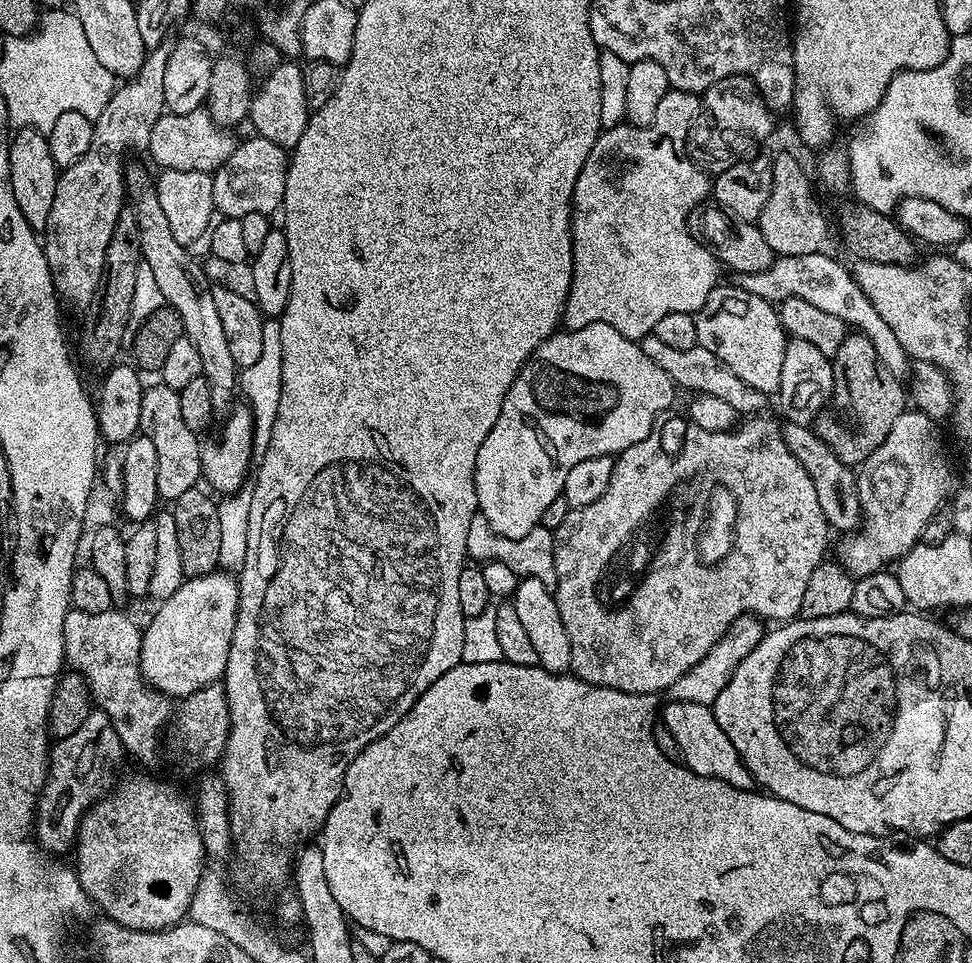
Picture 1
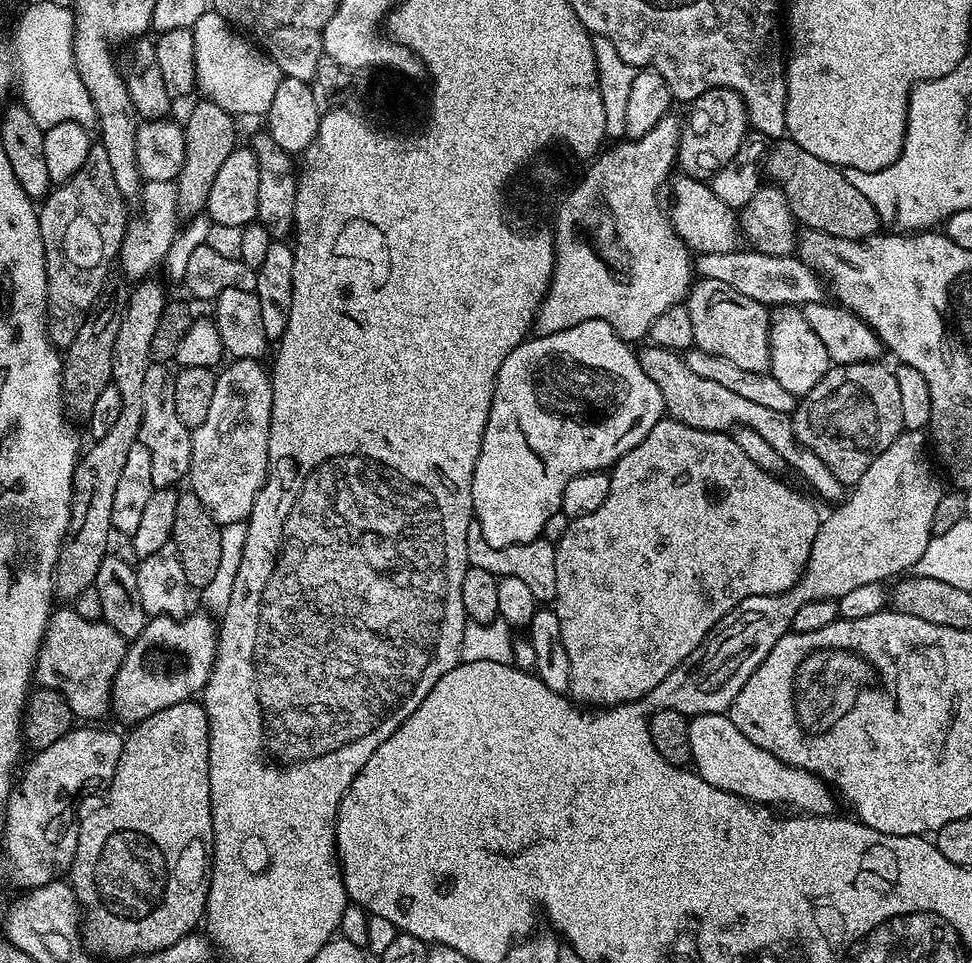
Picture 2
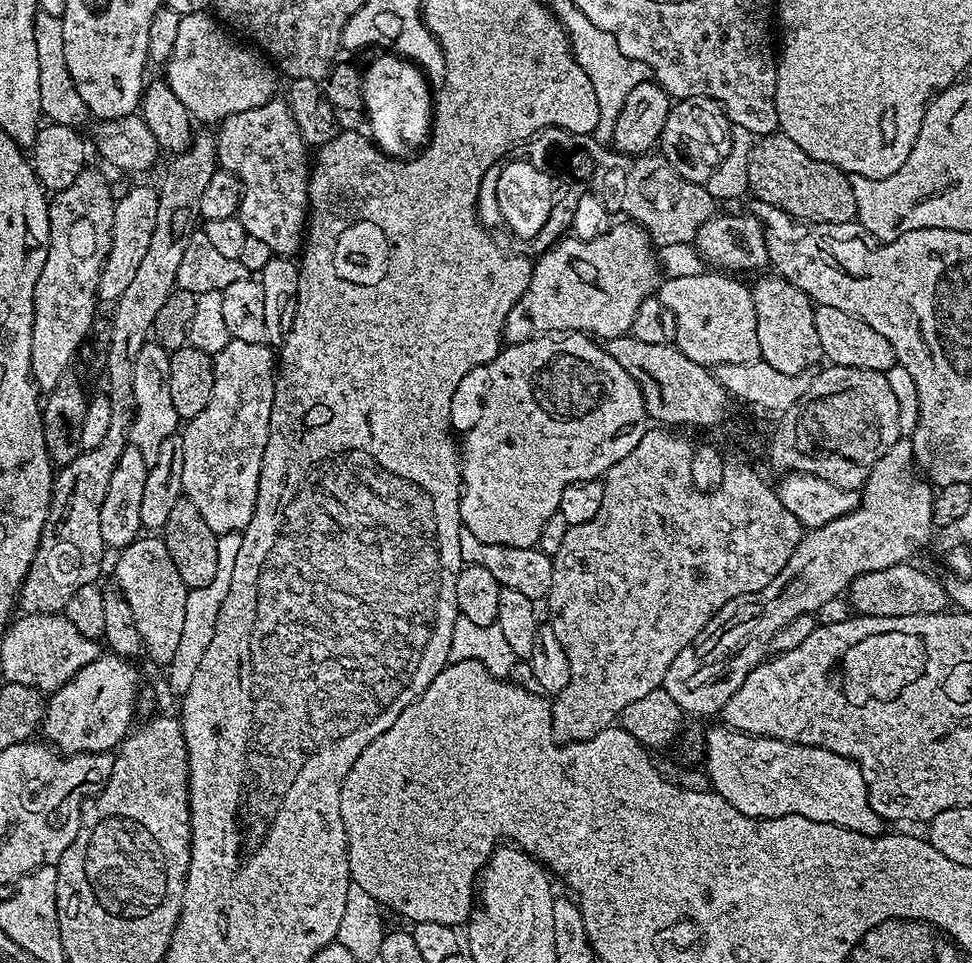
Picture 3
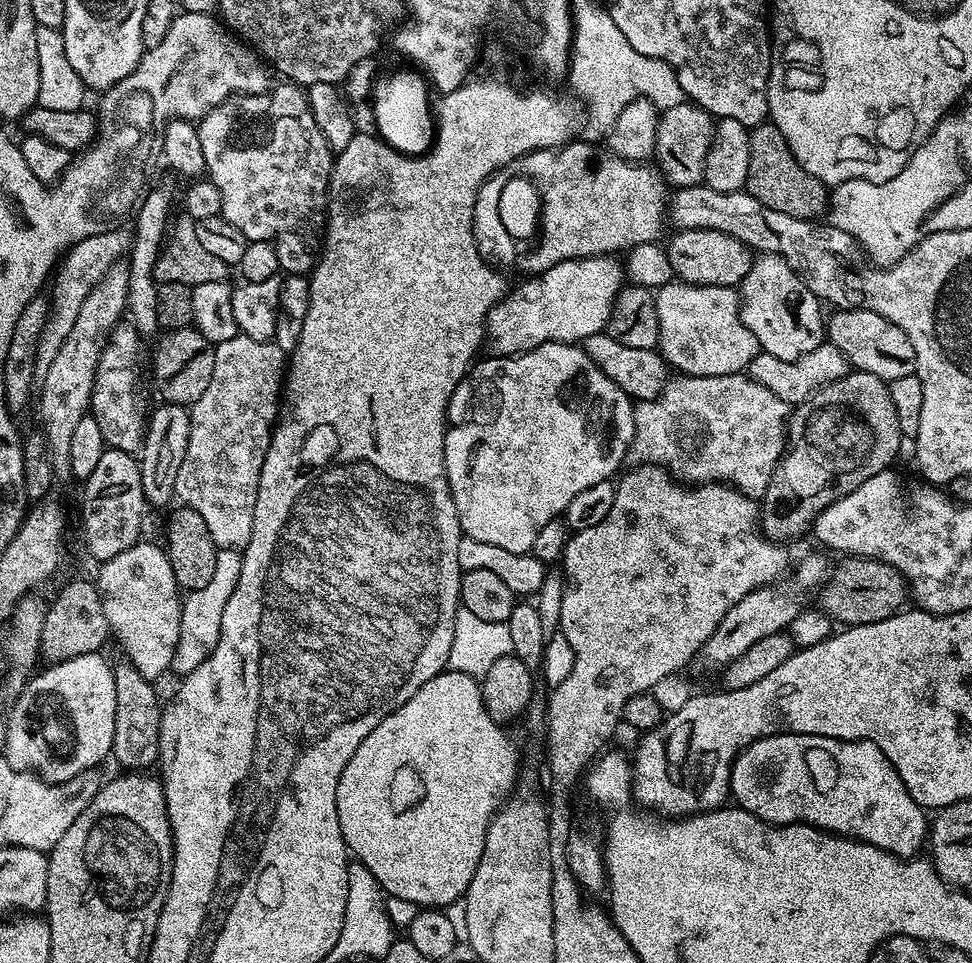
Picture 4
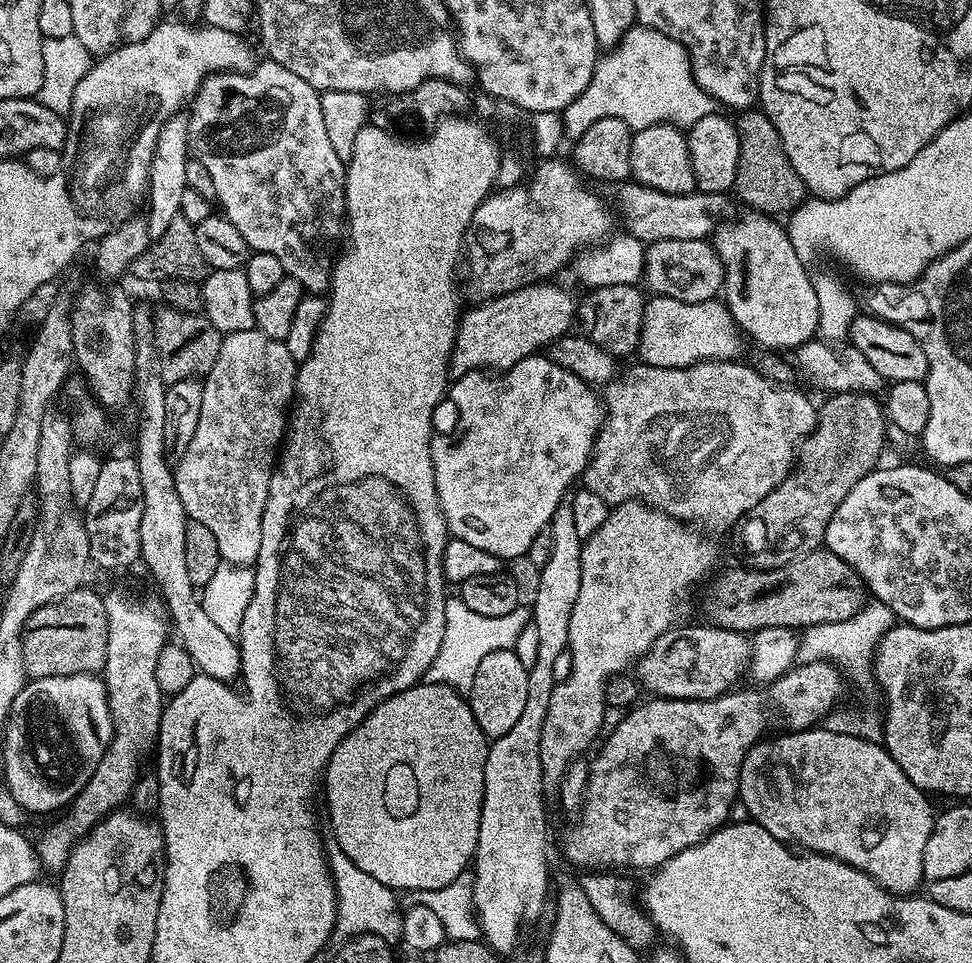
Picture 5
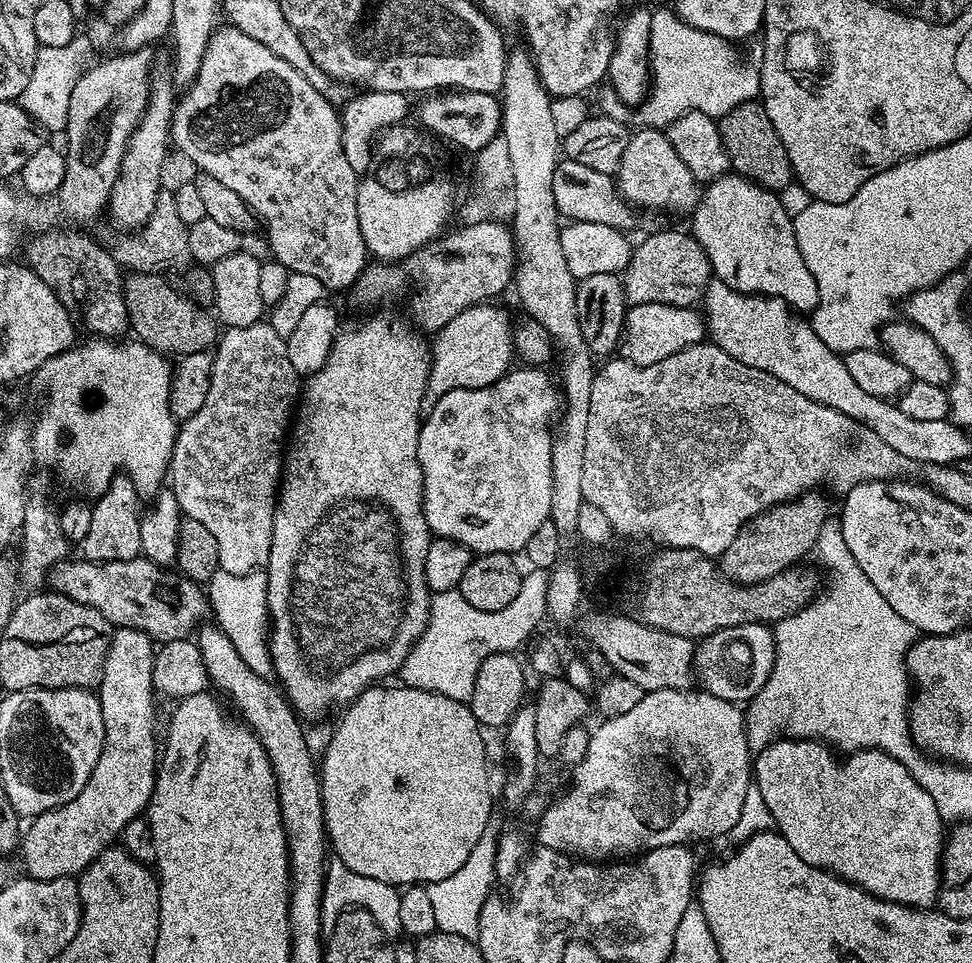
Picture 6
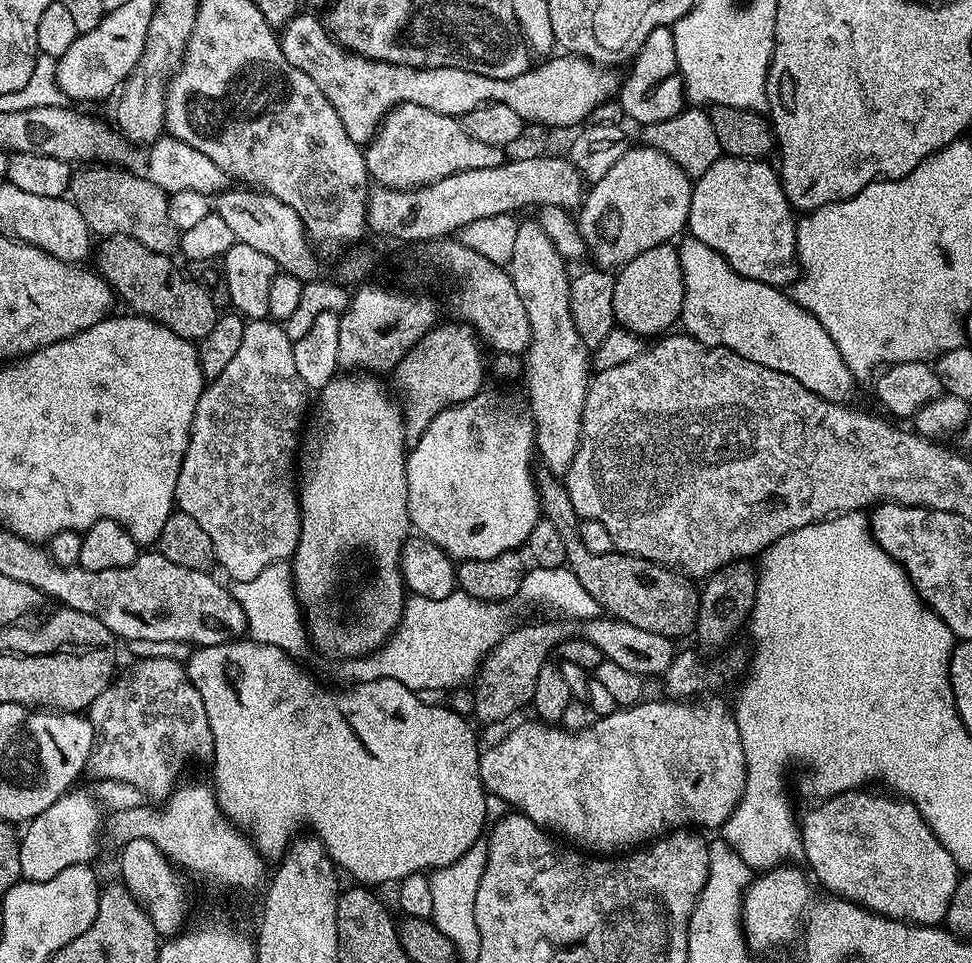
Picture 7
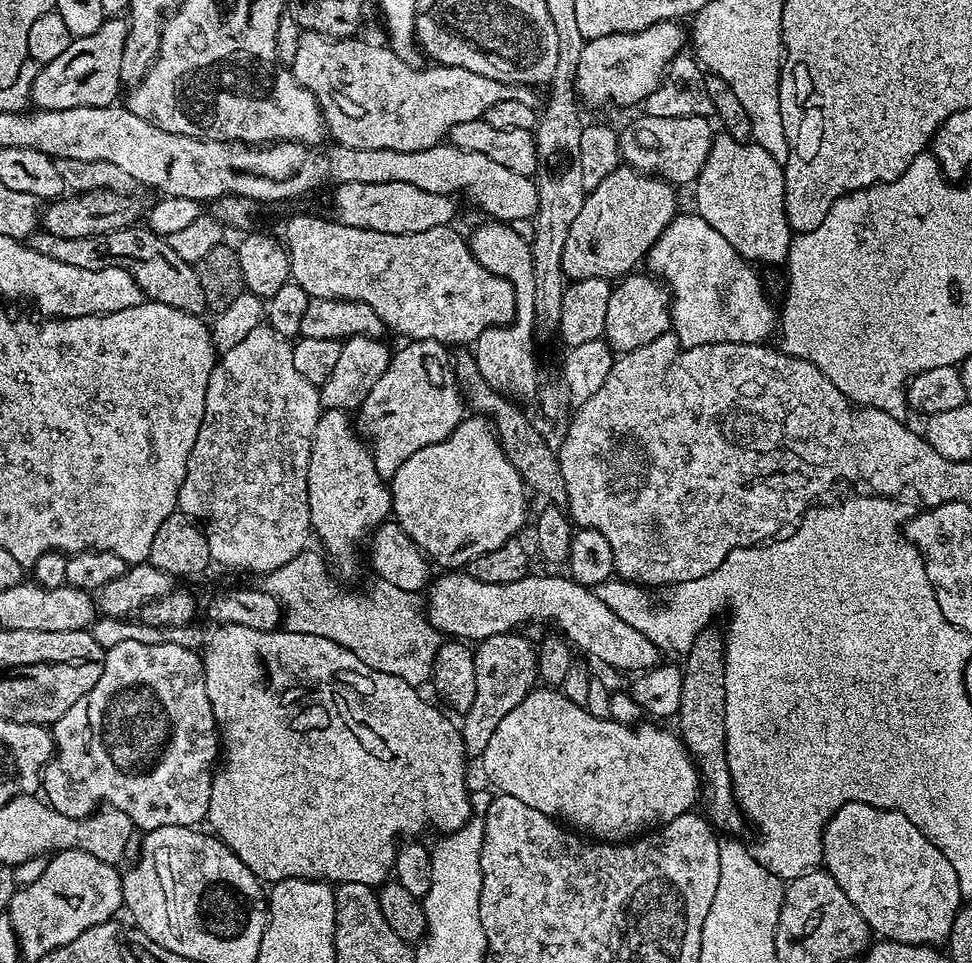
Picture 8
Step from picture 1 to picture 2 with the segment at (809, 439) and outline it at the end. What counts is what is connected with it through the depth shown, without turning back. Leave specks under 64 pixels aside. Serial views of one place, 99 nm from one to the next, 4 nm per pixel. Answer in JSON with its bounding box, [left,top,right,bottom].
[636,347,845,504]

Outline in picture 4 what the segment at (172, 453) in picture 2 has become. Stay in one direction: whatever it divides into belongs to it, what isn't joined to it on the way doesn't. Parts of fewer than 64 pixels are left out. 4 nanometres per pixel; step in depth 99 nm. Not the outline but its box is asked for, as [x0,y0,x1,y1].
[90,322,146,454]

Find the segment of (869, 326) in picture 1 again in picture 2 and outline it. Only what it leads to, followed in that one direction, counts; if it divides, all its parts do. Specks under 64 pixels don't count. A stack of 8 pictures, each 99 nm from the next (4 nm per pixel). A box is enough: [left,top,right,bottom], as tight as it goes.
[693,248,826,308]

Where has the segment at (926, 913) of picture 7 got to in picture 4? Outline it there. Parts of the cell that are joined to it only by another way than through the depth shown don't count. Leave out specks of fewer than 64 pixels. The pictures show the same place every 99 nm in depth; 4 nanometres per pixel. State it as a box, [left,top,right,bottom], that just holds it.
[728,731,926,858]

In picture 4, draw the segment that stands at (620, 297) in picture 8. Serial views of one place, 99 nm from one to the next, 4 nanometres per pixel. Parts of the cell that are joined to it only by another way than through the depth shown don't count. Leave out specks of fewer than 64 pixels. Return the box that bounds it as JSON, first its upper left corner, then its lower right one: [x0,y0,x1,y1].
[666,230,754,288]

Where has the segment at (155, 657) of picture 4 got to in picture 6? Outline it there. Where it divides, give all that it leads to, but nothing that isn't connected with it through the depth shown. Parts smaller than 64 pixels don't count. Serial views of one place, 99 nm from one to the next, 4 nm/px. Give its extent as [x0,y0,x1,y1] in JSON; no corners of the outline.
[18,628,158,880]

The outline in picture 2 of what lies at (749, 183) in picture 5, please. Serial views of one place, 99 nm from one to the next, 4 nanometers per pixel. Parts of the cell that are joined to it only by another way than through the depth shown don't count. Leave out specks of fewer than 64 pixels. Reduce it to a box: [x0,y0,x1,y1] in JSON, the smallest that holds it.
[763,139,882,240]

